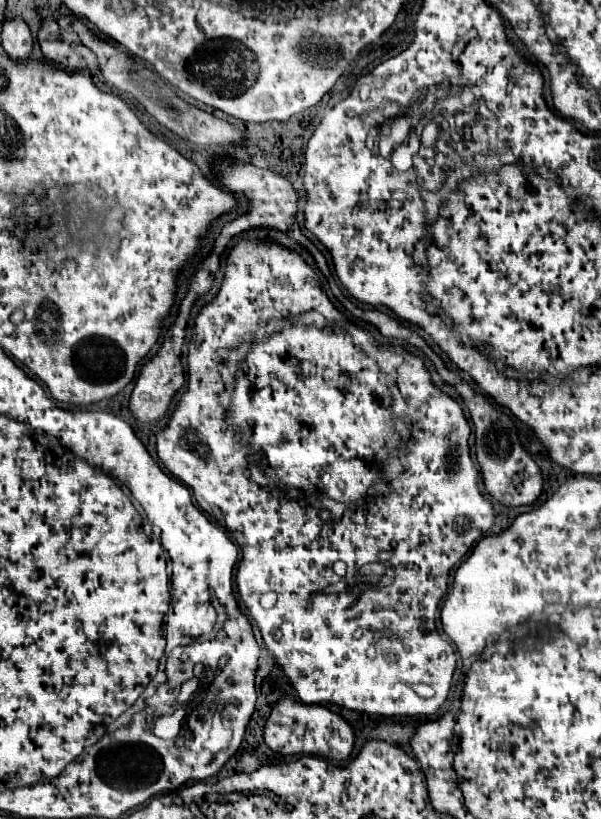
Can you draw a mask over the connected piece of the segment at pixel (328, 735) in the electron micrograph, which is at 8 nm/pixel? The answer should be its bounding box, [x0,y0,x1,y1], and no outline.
[265,696,353,760]

